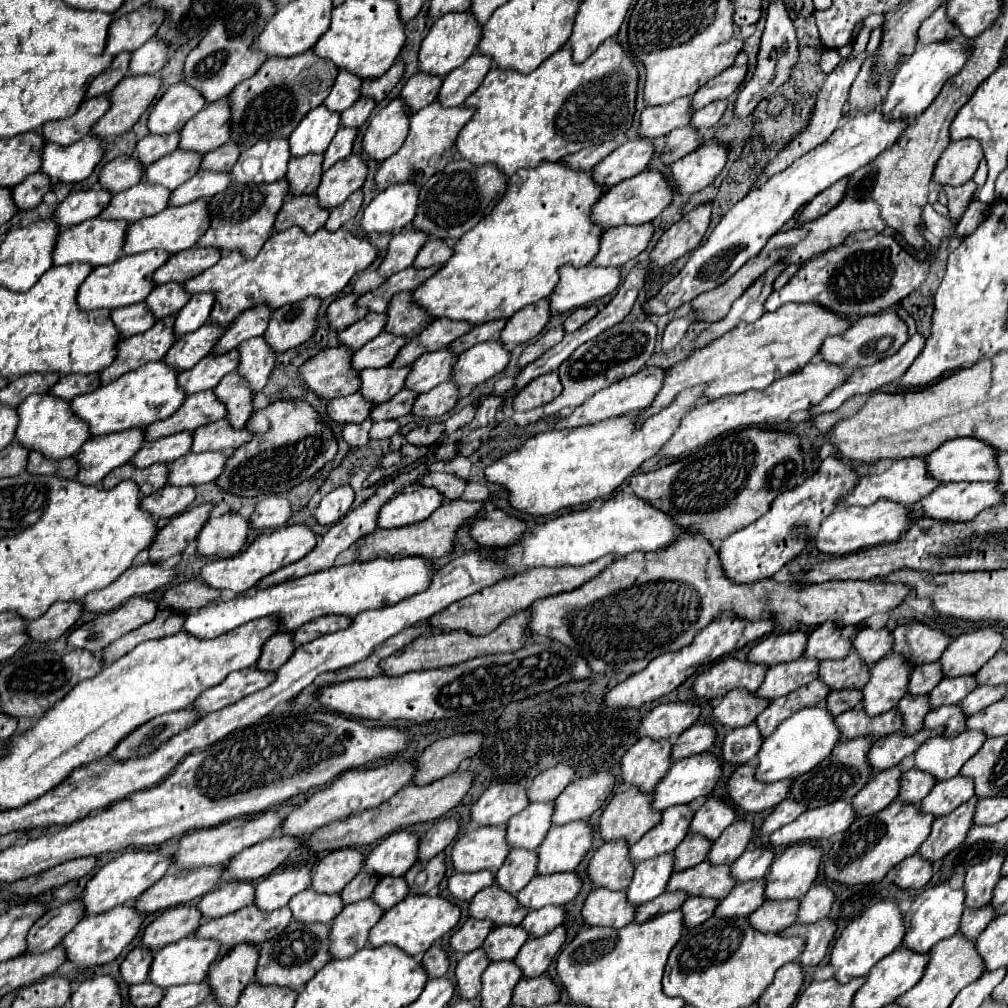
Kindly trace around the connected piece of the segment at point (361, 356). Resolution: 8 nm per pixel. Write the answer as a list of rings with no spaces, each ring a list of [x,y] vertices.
[[[381,332],[373,342],[367,342],[363,348],[359,348],[353,354],[353,368],[355,370],[365,370],[365,368],[381,368],[389,366],[401,346],[407,342],[405,336],[395,336],[389,332]]]

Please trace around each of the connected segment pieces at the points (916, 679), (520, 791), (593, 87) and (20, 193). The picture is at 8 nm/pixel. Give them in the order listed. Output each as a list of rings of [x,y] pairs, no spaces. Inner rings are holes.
[[[939,662],[915,666],[909,682],[909,694],[929,694],[941,680],[943,680],[943,674],[941,674]]]
[[[497,784],[483,792],[471,806],[471,818],[479,826],[505,826],[509,818],[519,814],[531,802],[527,788],[521,784]]]
[[[615,36],[581,64],[575,64],[569,46],[563,46],[525,76],[517,70],[491,68],[483,84],[465,100],[465,106],[475,106],[477,112],[461,128],[457,150],[475,164],[497,164],[507,176],[521,168],[535,168],[543,160],[557,162],[567,154],[625,134],[633,126],[637,84],[639,70]],[[611,78],[625,78],[623,88],[615,88]]]
[[[31,174],[29,178],[25,178],[25,182],[17,184],[13,188],[13,198],[15,198],[15,204],[21,208],[21,210],[27,210],[27,208],[35,208],[37,204],[41,204],[43,196],[47,192],[51,192],[51,180],[47,174]]]

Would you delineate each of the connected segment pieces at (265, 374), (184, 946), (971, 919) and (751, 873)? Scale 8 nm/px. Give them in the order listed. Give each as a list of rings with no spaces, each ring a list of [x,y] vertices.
[[[263,336],[245,340],[239,346],[239,354],[241,354],[241,362],[237,372],[241,374],[241,378],[245,378],[253,390],[261,392],[271,376],[271,370],[275,366],[275,350],[265,342]]]
[[[187,936],[179,942],[167,944],[155,952],[149,980],[161,988],[203,982],[209,974],[211,962],[219,958],[219,950],[219,942],[197,936]]]
[[[993,904],[989,906],[981,906],[979,910],[969,910],[965,908],[963,912],[963,920],[961,920],[961,934],[965,938],[979,938],[979,934],[985,930],[985,926],[995,918],[995,910]]]
[[[757,846],[755,850],[747,850],[731,864],[731,874],[739,882],[747,882],[753,878],[761,878],[767,874],[769,866],[773,864],[775,852],[769,846]]]

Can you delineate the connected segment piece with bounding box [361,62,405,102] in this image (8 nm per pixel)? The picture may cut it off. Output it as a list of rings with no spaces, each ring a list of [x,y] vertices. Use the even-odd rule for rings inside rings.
[[[395,62],[383,76],[379,76],[379,78],[365,78],[361,94],[369,94],[377,102],[381,102],[395,88],[395,84],[403,78],[403,72],[405,72],[405,64],[403,62]]]

